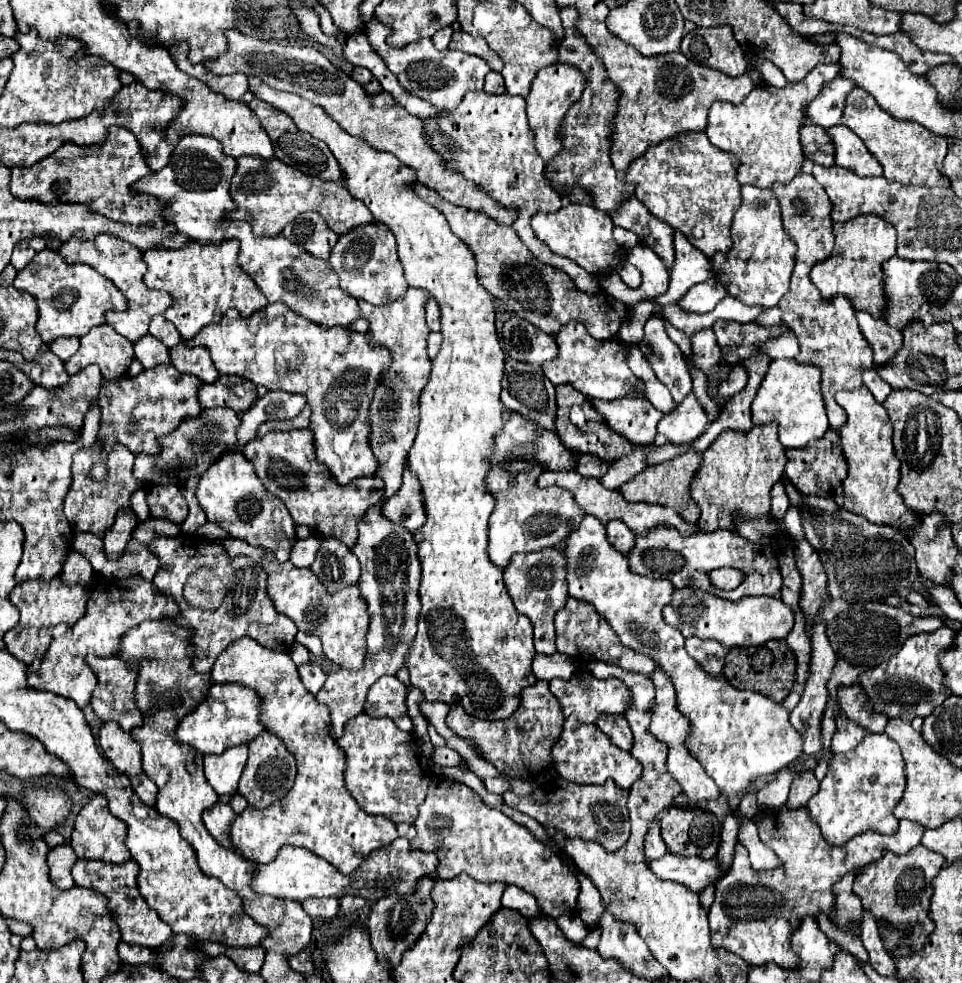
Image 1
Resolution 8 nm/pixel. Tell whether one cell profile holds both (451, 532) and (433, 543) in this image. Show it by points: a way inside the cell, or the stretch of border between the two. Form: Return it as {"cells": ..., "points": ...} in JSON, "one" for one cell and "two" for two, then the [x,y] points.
{"cells":"one","points":[[442,537]]}

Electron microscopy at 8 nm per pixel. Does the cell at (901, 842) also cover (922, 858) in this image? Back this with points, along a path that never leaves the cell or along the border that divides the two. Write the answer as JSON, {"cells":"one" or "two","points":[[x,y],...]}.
{"cells":"two","points":[[856,873],[871,862],[879,860],[885,850],[903,855],[915,848],[915,846],[921,845]]}

